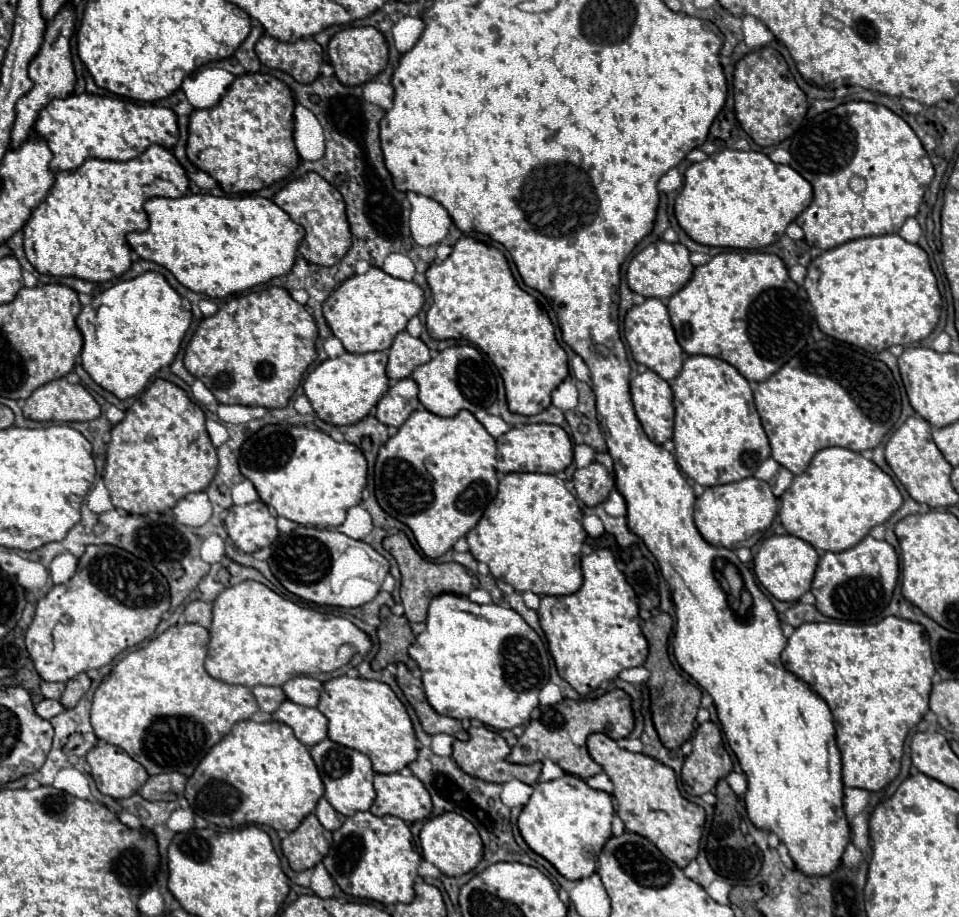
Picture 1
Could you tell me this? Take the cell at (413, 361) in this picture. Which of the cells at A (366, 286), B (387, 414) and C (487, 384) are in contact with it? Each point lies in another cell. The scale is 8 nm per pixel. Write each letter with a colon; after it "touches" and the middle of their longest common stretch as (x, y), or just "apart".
A: touches (394, 338)
B: touches (401, 379)
C: touches (420, 365)

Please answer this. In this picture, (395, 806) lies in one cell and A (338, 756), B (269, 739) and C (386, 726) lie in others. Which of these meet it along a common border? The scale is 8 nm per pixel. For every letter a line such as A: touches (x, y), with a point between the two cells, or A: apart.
A: touches (375, 791)
B: apart
C: touches (387, 773)

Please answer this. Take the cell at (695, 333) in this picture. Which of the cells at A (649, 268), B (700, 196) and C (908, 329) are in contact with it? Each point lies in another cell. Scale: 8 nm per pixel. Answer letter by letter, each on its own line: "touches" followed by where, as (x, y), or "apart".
A: touches (684, 285)
B: touches (748, 250)
C: touches (808, 301)

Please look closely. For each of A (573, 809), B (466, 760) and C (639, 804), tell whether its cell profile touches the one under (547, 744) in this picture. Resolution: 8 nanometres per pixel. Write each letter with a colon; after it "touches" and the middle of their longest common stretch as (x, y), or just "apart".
A: touches (575, 775)
B: touches (519, 763)
C: touches (590, 752)

